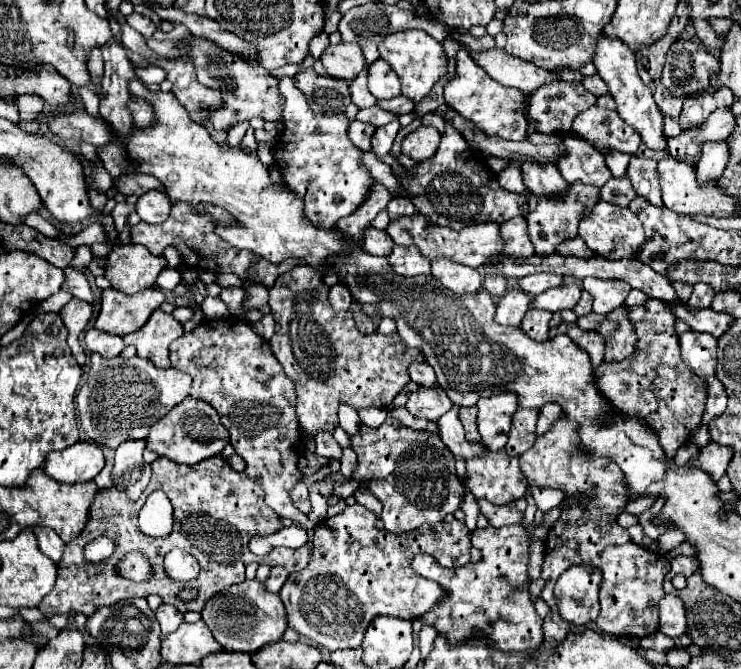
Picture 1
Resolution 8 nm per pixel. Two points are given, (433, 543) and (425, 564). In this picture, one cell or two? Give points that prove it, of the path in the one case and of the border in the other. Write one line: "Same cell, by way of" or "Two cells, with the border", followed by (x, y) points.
Two cells, with the border (442, 587), (436, 581), (426, 579), (414, 571), (412, 567), (414, 557), (420, 553), (429, 553), (437, 558), (440, 565), (445, 569), (453, 570)

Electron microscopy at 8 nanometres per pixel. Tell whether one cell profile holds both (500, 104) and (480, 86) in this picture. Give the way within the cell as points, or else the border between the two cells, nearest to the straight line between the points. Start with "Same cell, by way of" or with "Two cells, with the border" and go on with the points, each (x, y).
Same cell, by way of (493, 104)

